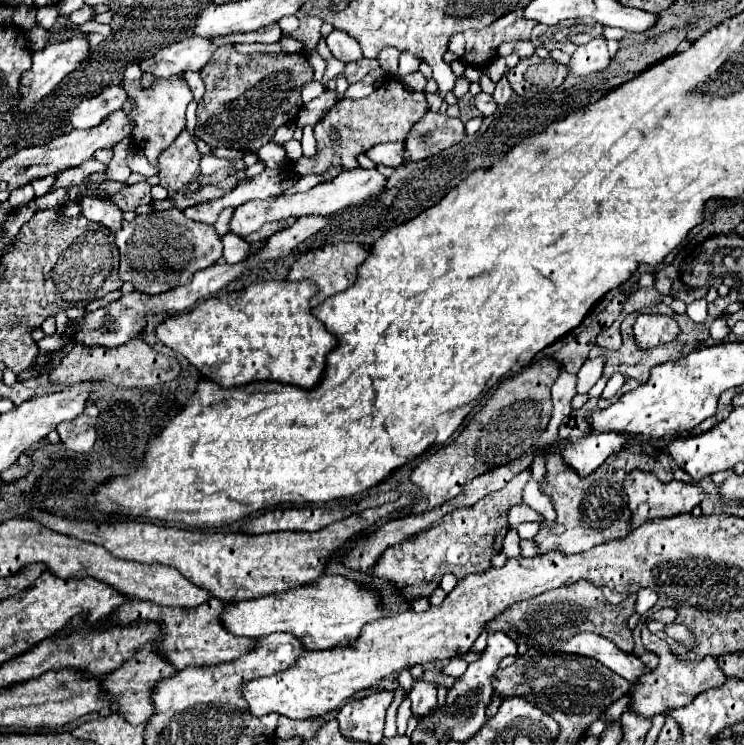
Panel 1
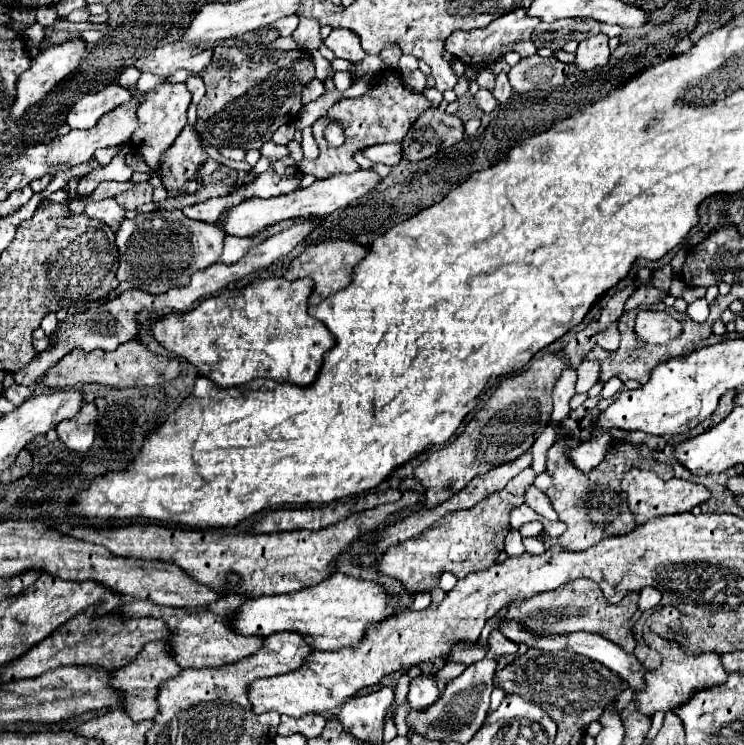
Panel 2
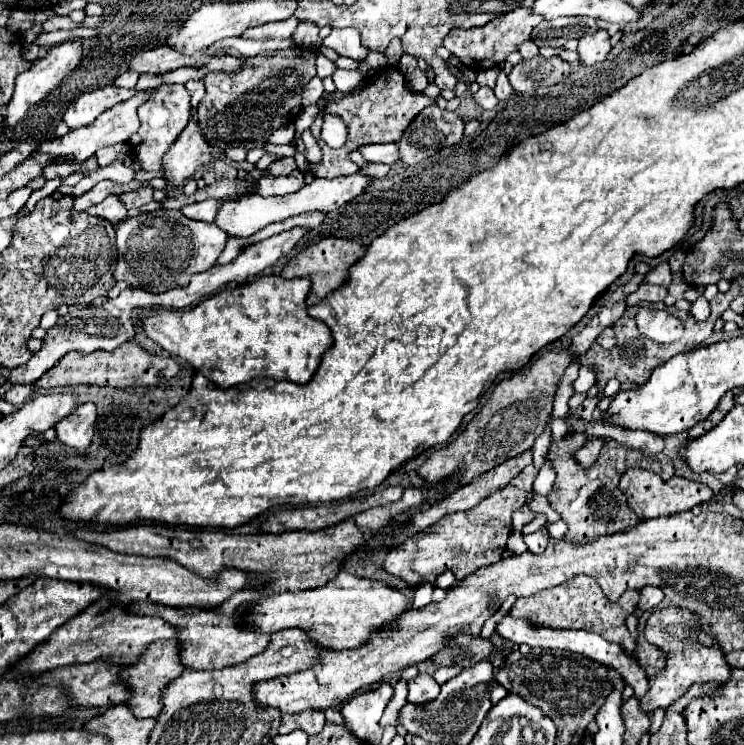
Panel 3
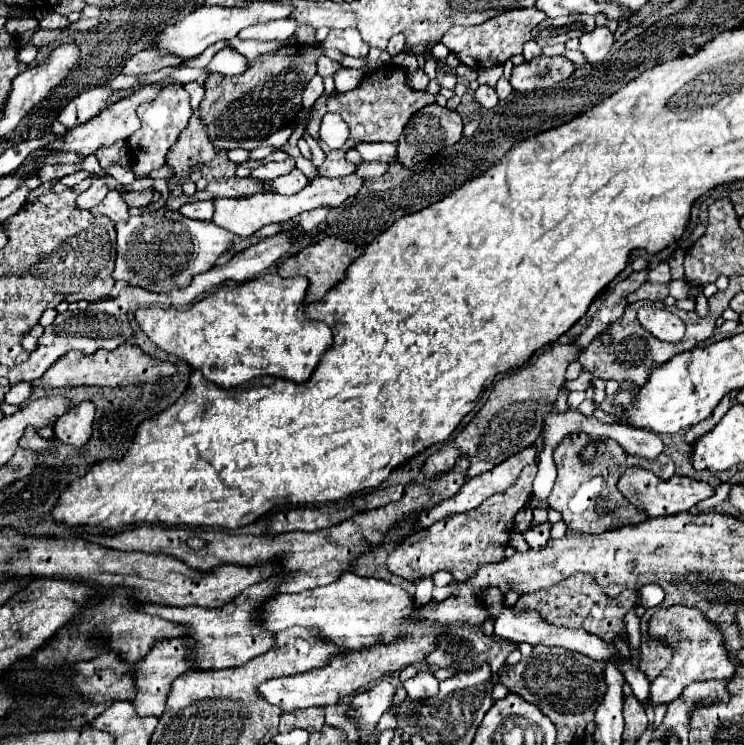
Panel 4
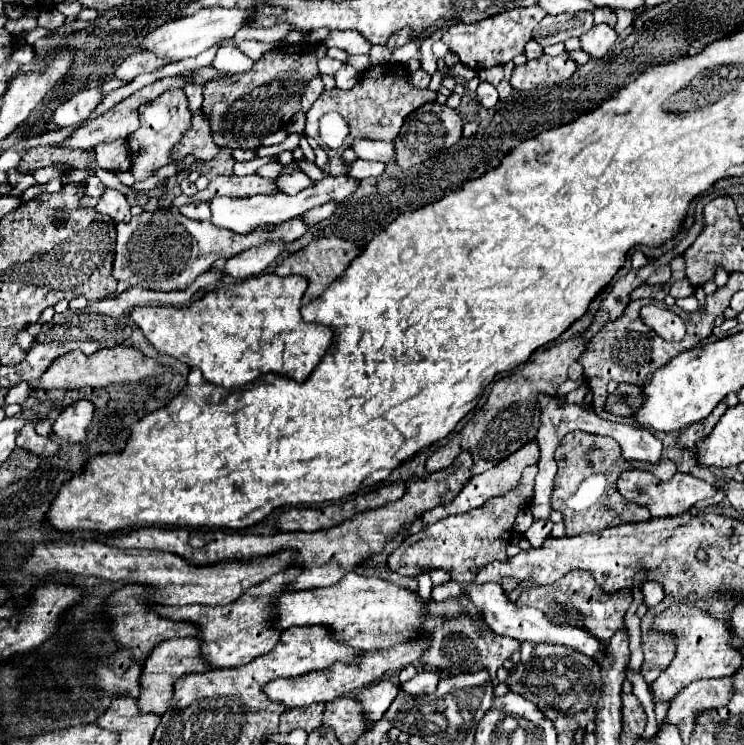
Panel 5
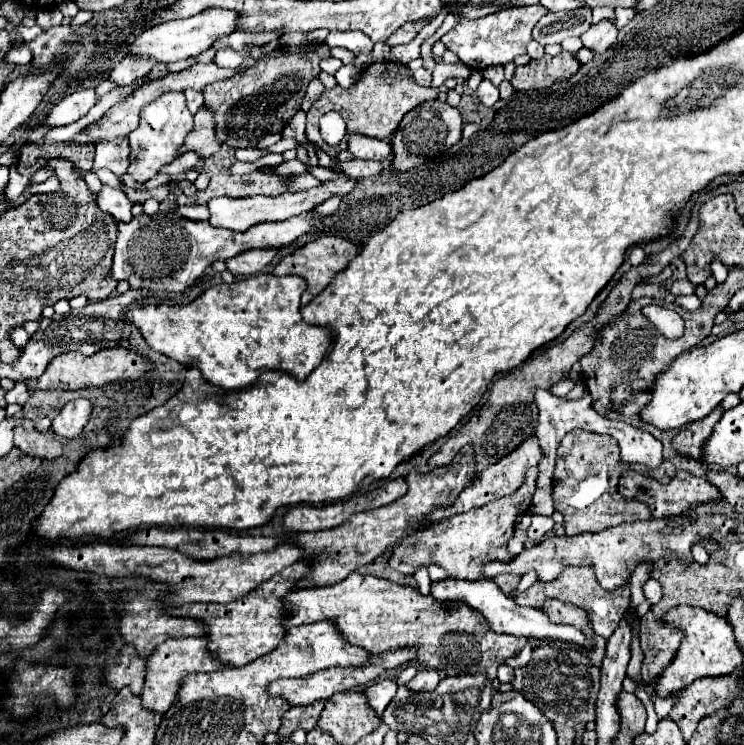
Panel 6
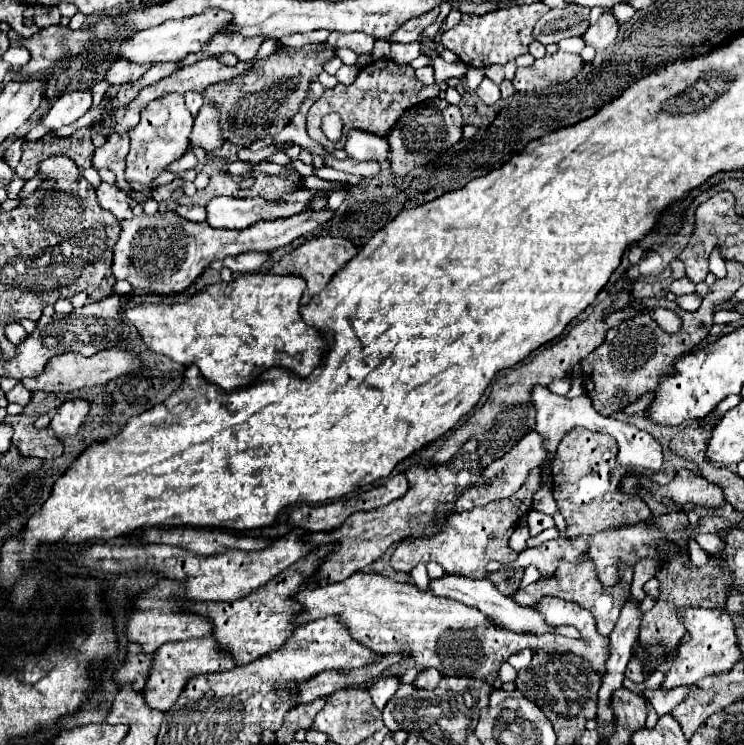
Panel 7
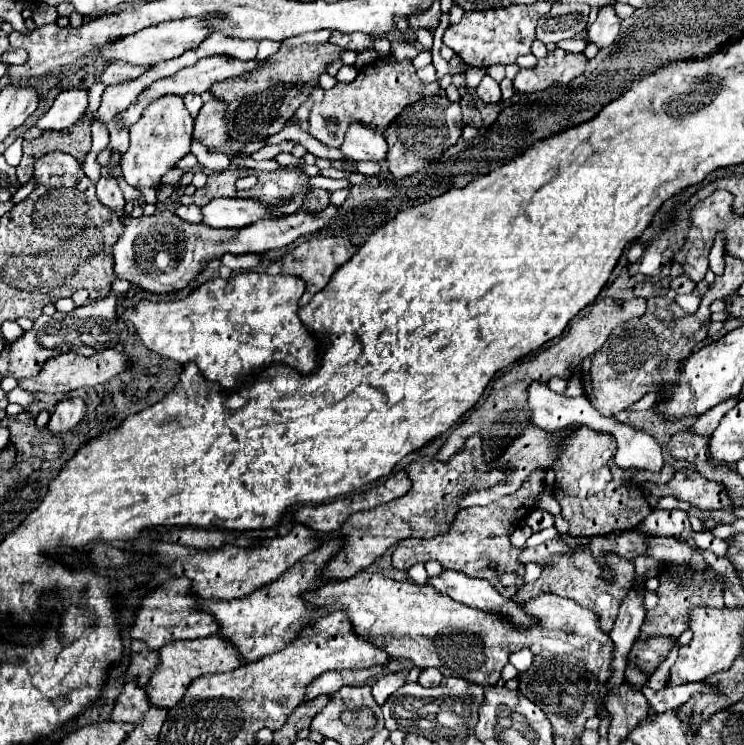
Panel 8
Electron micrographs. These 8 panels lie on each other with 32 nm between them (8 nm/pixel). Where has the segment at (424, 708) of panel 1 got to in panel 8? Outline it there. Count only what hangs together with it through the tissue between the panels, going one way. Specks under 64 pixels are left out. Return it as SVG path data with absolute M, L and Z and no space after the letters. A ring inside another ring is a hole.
M428 668L428 670L422 670L422 674L420 674L420 684L422 686L436 686L436 684L440 684L442 682L442 672L440 670L436 670L436 668Z

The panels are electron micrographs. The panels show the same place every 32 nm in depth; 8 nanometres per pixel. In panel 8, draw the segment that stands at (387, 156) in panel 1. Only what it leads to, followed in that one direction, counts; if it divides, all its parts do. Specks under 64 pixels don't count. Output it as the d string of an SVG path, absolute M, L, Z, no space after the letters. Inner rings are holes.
M352 122L346 130L344 142L340 146L340 152L346 158L352 160L376 160L382 162L386 158L386 140L382 134L372 132L370 128L366 128L366 124L356 124Z

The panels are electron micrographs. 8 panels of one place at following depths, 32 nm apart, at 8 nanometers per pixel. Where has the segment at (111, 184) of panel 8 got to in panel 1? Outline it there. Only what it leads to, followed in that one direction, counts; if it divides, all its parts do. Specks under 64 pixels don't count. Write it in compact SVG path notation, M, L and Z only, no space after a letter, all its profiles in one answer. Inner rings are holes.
M88 198L88 200L84 200L82 214L84 214L88 220L94 220L94 222L98 222L98 224L104 224L104 226L110 228L112 232L118 232L124 212L122 212L116 204L112 204L110 198L104 198L104 200Z

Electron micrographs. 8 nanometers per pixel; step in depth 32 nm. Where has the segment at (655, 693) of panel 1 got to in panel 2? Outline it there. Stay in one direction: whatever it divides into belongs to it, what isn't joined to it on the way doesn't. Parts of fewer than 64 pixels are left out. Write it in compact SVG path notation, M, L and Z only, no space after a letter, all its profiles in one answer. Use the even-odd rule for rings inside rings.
M666 606L666 608L660 608L656 610L644 624L644 642L658 650L660 656L662 656L662 666L654 672L646 672L646 684L648 688L640 694L634 696L636 700L636 706L642 714L646 716L652 716L656 710L662 710L662 712L668 712L672 708L676 708L678 704L682 704L690 690L694 688L708 688L708 686L718 686L718 684L724 684L728 680L728 672L724 672L724 666L720 664L720 654L718 652L700 652L700 654L690 654L688 650L672 650L672 644L668 644L666 638L662 638L660 634L656 634L650 626L652 624L664 624L664 626L670 626L672 622L678 622L682 618L682 612L678 612L676 608L672 606Z

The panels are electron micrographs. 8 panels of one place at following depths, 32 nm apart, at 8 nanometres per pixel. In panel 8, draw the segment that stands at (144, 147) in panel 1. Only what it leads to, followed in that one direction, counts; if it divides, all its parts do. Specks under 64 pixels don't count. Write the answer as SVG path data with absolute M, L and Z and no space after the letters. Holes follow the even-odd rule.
M164 96L154 100L142 118L130 128L130 146L122 156L122 178L134 188L154 188L160 178L172 170L188 152L192 142L192 116L184 108L180 96Z

